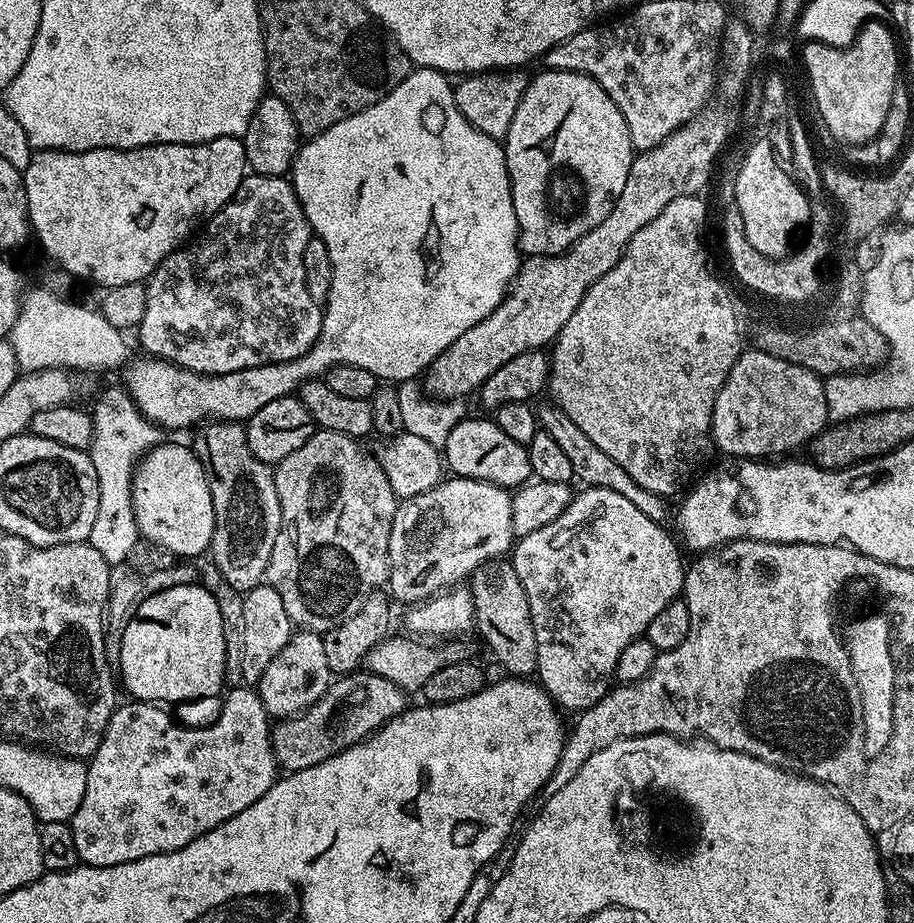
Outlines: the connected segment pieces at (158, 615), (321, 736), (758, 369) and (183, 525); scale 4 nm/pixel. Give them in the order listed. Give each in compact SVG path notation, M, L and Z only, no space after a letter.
M195 583L162 590L138 605L122 634L119 675L124 676L132 695L129 697L168 705L179 700L200 700L203 696L219 697L220 687L226 684L225 662L218 602L207 588Z
M363 671L337 677L326 694L299 717L281 719L272 729L272 751L279 767L289 772L316 766L350 745L363 743L385 722L403 713L407 695L388 678Z
M759 350L741 351L740 356L734 362L734 366L730 370L730 374L726 378L726 382L722 386L722 390L718 394L718 398L714 402L714 410L712 411L712 443L718 449L721 448L728 458L772 458L775 452L784 452L780 454L788 454L791 448L800 448L811 442L814 437L824 431L826 427L826 413L824 411L824 380L811 372L809 368L804 368L800 364L792 364L788 360L784 360L780 356L772 356L768 352Z
M161 442L146 453L136 465L132 474L132 509L136 519L136 529L149 544L165 548L176 558L196 558L212 547L214 534L214 502L210 498L208 475L195 451L184 444Z

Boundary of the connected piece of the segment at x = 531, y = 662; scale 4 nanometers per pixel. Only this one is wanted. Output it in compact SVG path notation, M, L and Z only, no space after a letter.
M507 559L488 560L470 577L470 591L474 606L475 631L488 643L505 673L516 678L528 678L535 673L538 662L538 638L534 638L534 622L530 618L530 602L522 586L522 578Z

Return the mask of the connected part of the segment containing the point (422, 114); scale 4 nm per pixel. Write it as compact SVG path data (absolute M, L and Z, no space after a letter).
M417 67L409 72L403 82L394 86L386 98L374 102L366 110L330 126L322 134L305 139L296 151L296 160L292 164L290 179L292 188L296 192L304 213L308 219L308 226L319 240L326 242L326 250L330 250L332 263L332 289L323 309L324 321L320 327L318 338L306 354L293 360L278 362L277 364L263 364L246 370L234 370L230 374L221 376L204 376L200 372L191 372L180 368L168 358L157 358L151 354L141 355L141 360L133 359L123 369L123 387L126 389L138 410L147 420L161 429L188 428L199 426L214 420L234 420L247 422L266 402L274 402L274 398L293 395L308 380L319 380L327 377L329 370L339 368L341 364L349 364L355 368L366 370L380 382L412 382L421 374L428 371L428 367L450 346L450 342L458 342L470 326L478 326L482 318L494 314L494 310L503 302L510 291L510 285L518 271L518 229L514 218L514 202L510 194L510 178L506 170L504 145L501 141L482 134L470 122L462 118L456 105L454 84L445 73L433 68Z

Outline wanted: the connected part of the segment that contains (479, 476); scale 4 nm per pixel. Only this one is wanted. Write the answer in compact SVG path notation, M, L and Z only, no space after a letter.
M466 418L450 430L450 438L446 438L442 449L446 468L452 476L461 476L471 480L481 480L497 484L499 488L515 490L521 484L529 483L533 479L530 458L525 445L514 442L514 438L503 432L496 425L495 419L472 420Z

